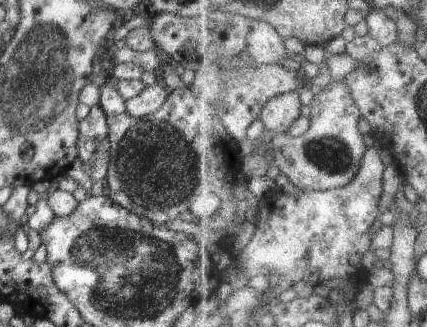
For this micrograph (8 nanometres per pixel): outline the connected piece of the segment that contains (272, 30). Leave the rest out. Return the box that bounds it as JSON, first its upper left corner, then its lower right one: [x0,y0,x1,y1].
[248,19,291,64]

